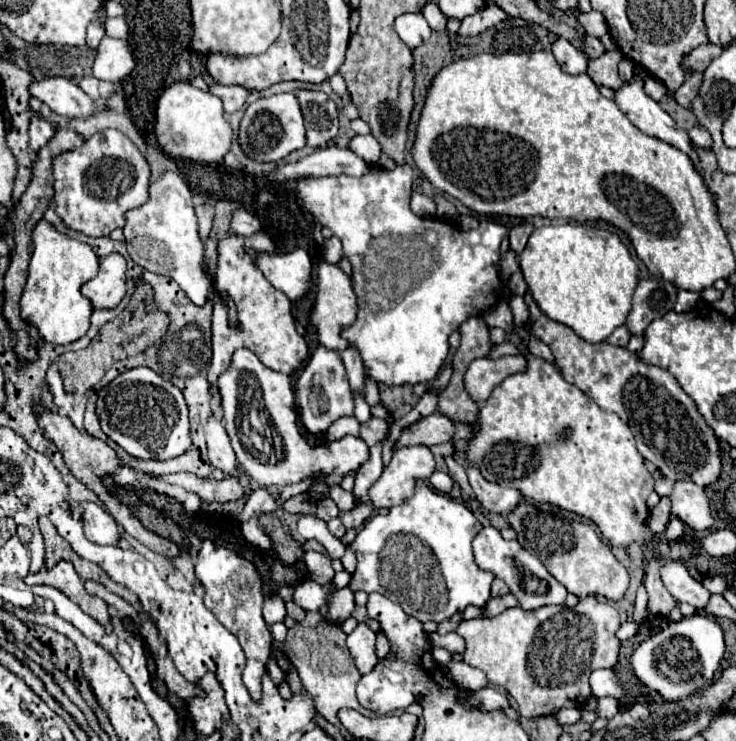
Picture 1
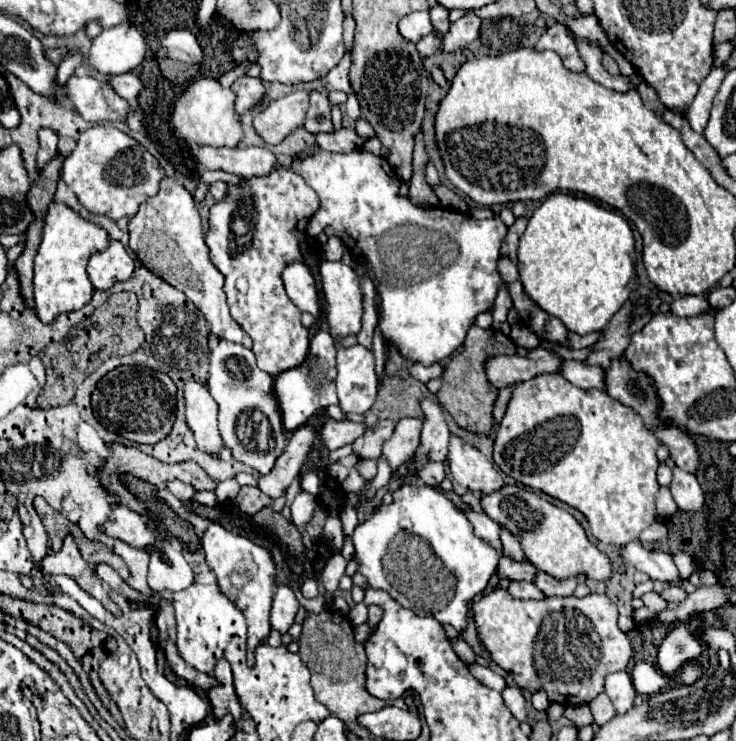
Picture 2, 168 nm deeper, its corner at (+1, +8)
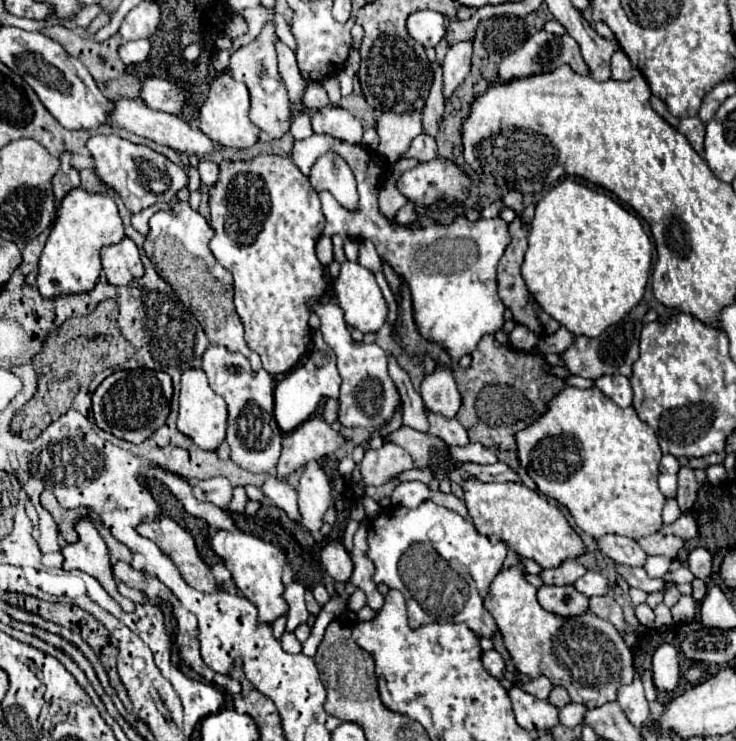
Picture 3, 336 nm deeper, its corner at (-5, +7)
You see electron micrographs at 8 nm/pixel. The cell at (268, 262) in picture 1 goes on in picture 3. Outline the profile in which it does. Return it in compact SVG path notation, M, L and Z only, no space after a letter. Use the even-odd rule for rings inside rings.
M312 298L308 302L310 312L318 314L322 326L320 332L324 334L326 344L334 350L338 358L338 372L342 376L342 388L340 388L340 412L338 420L344 426L380 426L388 422L394 414L394 408L400 402L400 396L396 392L396 386L392 378L388 376L388 358L384 350L376 344L360 344L354 342L346 322L342 308L336 302L322 302L320 298Z

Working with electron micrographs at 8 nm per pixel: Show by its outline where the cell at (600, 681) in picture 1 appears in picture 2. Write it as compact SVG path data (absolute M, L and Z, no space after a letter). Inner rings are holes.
M626 671L610 673L606 677L606 695L610 697L618 713L628 713L628 709L634 707L634 697L636 697L630 675Z

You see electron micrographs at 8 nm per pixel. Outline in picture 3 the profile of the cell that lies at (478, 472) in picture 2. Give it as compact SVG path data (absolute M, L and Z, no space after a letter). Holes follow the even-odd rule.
M428 412L428 418L430 418L430 434L442 438L446 444L458 444L458 446L470 444L468 432L458 420L446 420L446 418L442 418L438 414L430 414L430 412Z

